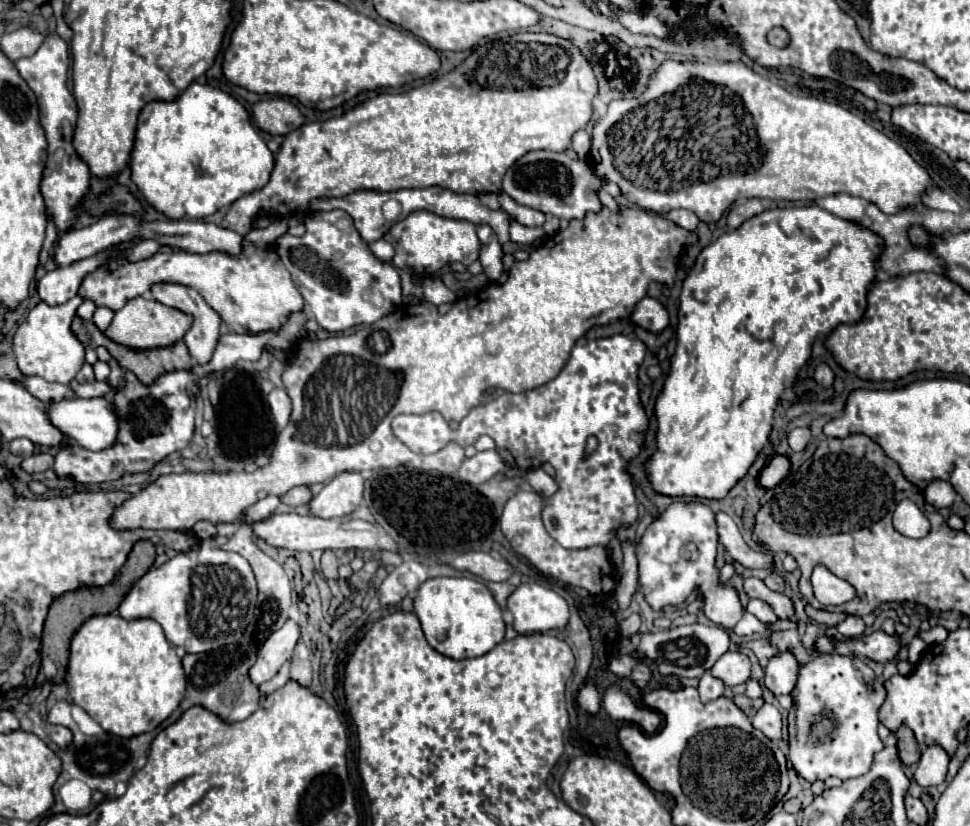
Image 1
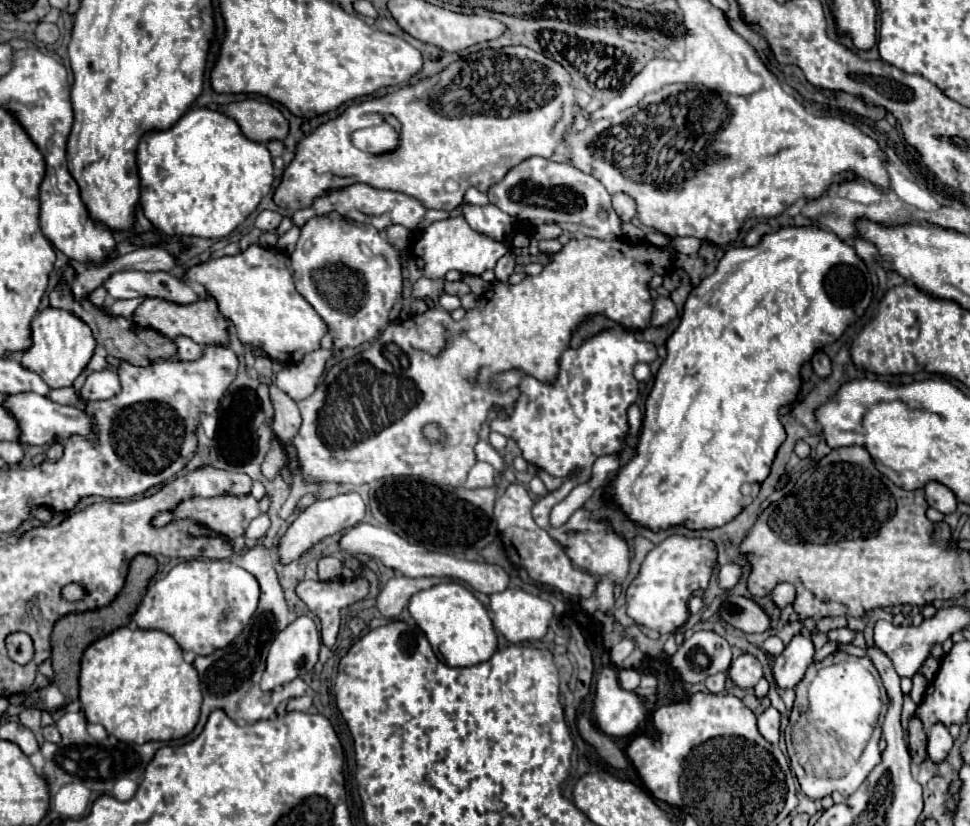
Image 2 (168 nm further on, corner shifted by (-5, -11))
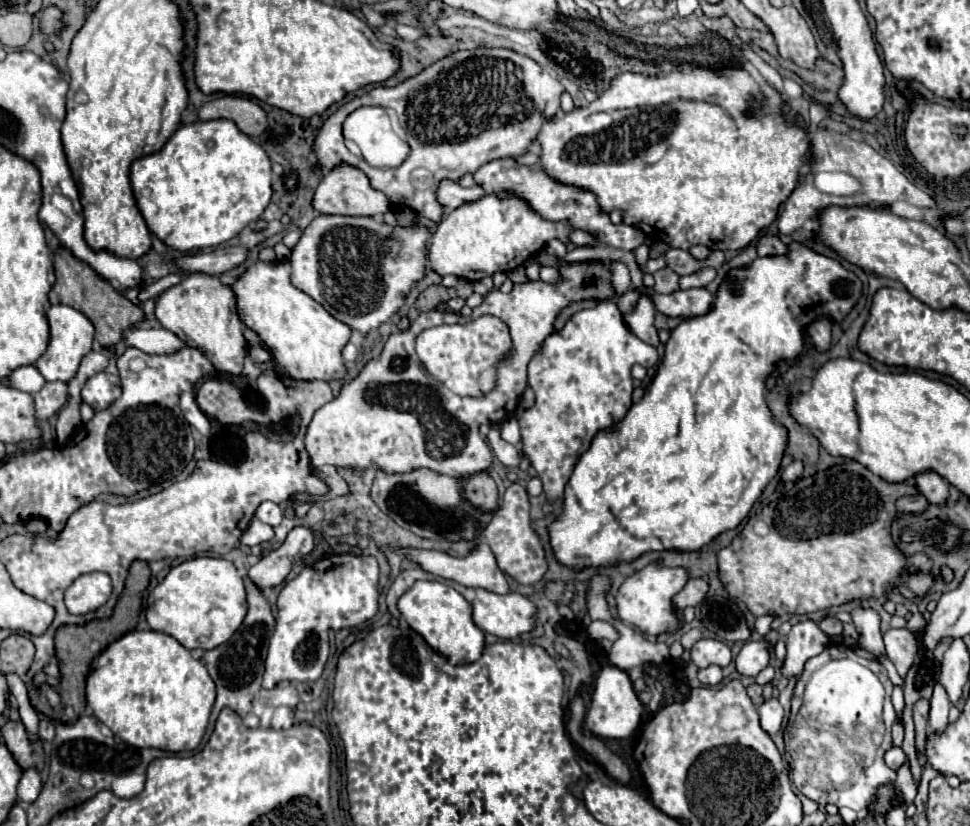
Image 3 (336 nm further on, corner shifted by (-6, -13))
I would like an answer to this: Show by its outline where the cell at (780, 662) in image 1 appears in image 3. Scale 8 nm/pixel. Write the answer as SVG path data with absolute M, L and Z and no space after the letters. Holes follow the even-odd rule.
M802 620L794 624L786 636L788 654L782 666L784 676L786 678L800 676L806 660L812 656L818 656L828 644L830 644L830 638L818 628L814 620Z

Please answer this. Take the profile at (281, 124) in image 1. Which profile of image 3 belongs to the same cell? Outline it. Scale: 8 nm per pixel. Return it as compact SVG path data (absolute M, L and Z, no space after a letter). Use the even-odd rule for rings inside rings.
M222 96L206 102L198 110L198 120L232 120L246 136L260 136L266 130L266 112L252 100L240 96Z

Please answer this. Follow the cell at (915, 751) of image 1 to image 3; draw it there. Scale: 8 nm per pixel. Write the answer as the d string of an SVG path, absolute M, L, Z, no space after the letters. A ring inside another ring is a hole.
M920 698L912 708L914 726L916 726L916 750L920 756L924 754L924 744L928 736L928 708L930 708L930 702L926 698Z

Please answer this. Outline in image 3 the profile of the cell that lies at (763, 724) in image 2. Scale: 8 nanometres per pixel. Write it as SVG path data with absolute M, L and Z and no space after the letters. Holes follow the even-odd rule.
M770 698L770 700L764 700L764 704L758 708L758 714L760 714L760 724L762 728L774 736L778 730L780 730L780 724L782 724L782 706L778 702L778 698Z

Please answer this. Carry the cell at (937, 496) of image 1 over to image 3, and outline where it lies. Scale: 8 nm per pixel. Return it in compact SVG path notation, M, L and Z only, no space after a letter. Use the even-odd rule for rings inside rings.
M928 470L928 472L916 474L914 480L916 480L918 492L924 494L930 504L942 504L948 498L948 482L940 474Z

